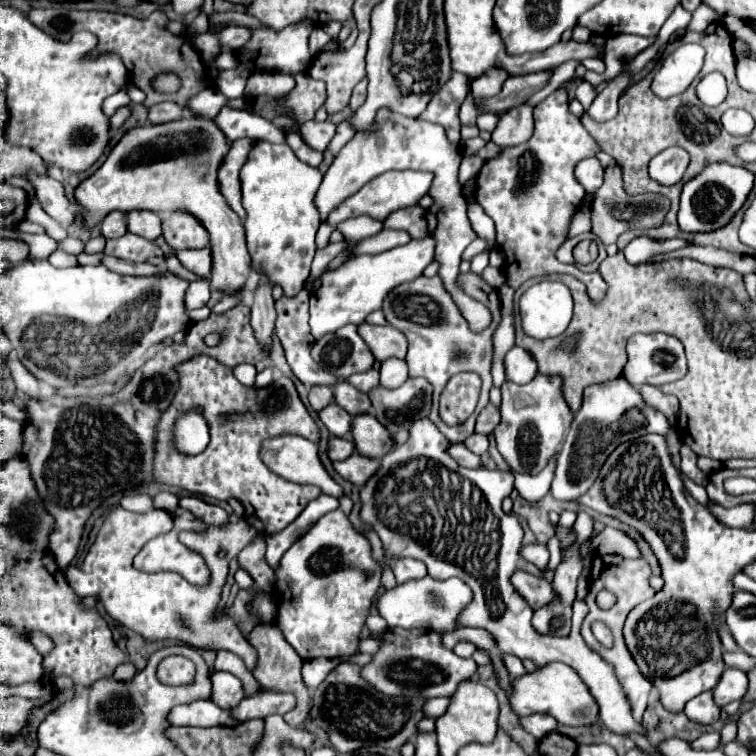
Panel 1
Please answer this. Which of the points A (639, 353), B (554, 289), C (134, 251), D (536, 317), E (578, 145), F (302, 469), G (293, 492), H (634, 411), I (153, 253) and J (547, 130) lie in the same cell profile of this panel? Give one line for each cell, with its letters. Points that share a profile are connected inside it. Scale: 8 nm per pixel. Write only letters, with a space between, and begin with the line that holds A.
A
B D
C I
E J
F
G
H

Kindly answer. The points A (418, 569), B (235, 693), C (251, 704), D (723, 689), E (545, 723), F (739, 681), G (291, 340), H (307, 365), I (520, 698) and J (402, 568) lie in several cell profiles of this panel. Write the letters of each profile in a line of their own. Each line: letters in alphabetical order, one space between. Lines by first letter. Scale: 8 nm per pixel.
A J
B
C
D F
E
G H
I

